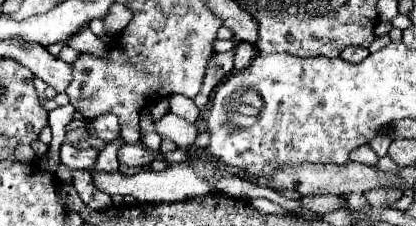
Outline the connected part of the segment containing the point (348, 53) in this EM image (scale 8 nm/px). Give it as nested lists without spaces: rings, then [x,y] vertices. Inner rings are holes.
[[[345,47],[339,57],[345,59],[345,61],[349,61],[349,63],[353,63],[353,65],[357,65],[357,63],[361,63],[367,55],[369,55],[369,51],[367,51],[365,47]]]

